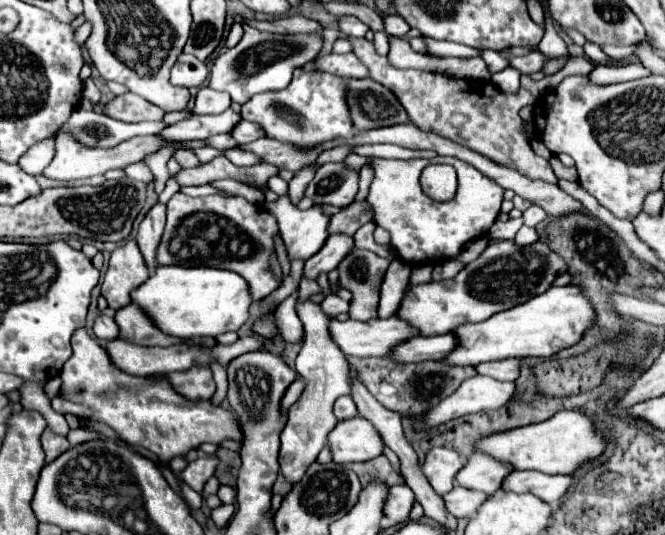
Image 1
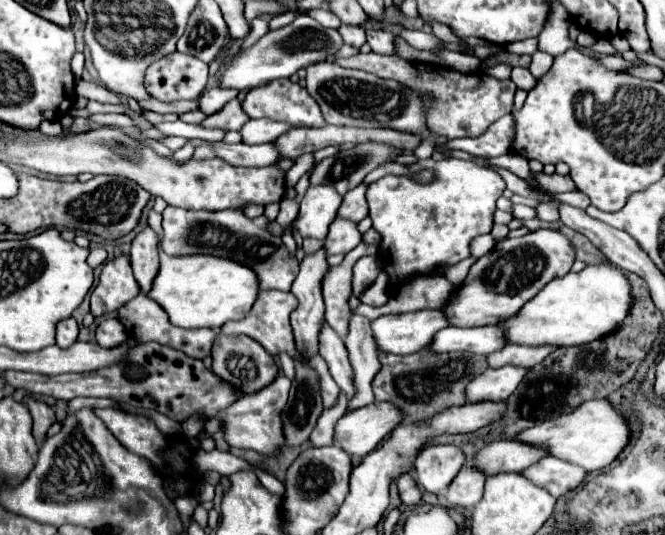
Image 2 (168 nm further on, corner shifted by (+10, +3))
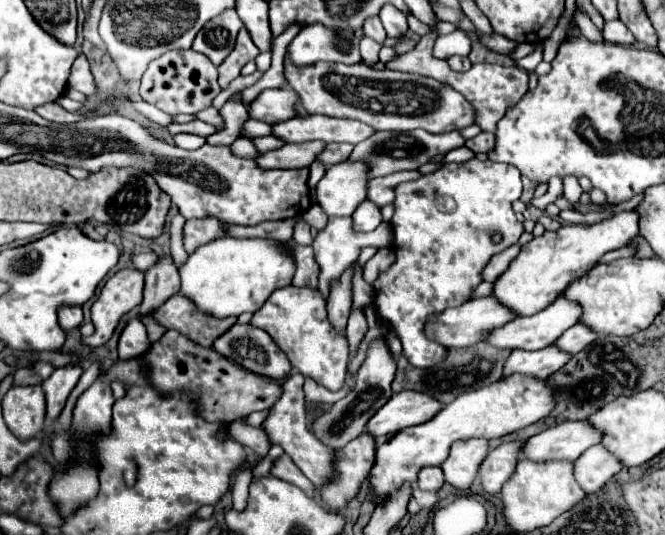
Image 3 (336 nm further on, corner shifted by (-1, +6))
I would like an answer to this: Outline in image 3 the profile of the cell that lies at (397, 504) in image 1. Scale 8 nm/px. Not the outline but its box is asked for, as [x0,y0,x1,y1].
[417,467,443,491]

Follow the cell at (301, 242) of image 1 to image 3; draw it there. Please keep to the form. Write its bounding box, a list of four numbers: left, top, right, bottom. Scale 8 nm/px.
[317,163,367,217]

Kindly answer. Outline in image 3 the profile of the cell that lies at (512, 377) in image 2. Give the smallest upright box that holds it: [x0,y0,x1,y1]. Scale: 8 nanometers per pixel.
[503,347,569,381]

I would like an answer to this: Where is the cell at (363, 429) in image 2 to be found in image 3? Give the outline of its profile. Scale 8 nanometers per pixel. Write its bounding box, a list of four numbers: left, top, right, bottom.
[365,393,441,439]

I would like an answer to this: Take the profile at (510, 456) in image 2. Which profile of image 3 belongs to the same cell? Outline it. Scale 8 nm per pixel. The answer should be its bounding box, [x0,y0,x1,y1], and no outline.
[521,421,601,461]

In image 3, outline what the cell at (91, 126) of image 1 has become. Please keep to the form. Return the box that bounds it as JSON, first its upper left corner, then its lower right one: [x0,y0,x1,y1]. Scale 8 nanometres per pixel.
[241,119,271,139]

